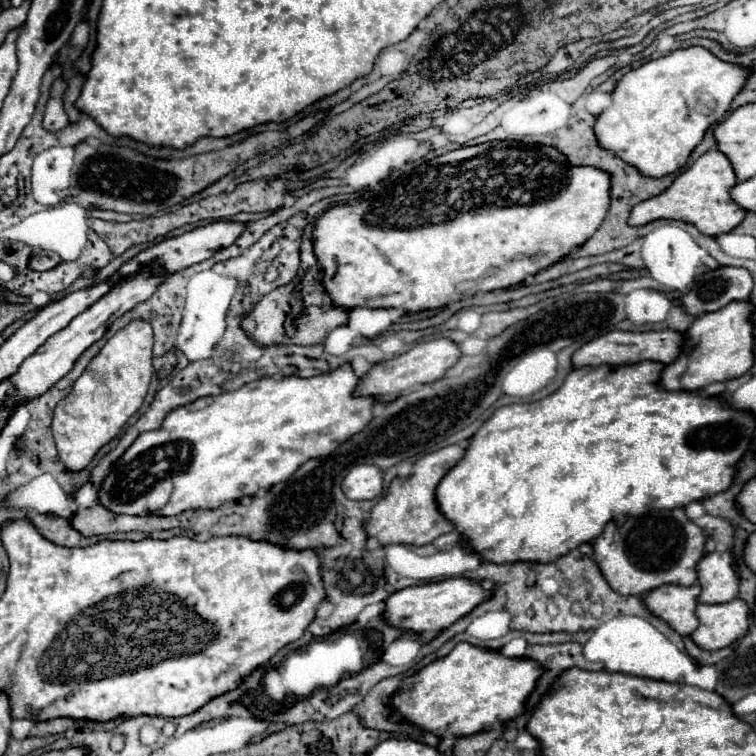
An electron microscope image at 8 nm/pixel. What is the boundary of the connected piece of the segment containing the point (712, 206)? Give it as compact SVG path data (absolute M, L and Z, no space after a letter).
M709 150L693 166L683 170L665 192L649 198L645 202L639 202L633 208L633 214L629 216L629 224L643 226L653 220L665 218L665 220L691 222L707 236L719 236L719 234L731 232L733 228L737 228L743 222L743 218L747 214L747 210L741 208L737 202L733 202L729 196L729 190L735 184L737 184L737 176L735 176L735 170L733 170L729 158L721 150Z

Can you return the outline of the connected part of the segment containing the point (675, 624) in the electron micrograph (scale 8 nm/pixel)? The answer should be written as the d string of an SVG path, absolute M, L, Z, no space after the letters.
M665 584L657 590L651 590L647 596L643 596L643 600L649 606L649 610L653 610L655 616L665 620L681 636L689 636L699 626L699 620L695 616L699 592L701 592L699 584L693 584L689 588Z

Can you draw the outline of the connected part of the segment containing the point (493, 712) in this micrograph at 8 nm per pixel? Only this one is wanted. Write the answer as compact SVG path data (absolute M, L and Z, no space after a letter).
M457 644L445 658L431 662L403 680L391 698L391 708L405 720L437 734L471 736L487 726L507 722L525 712L527 698L537 686L543 666L531 658L505 658L497 650Z

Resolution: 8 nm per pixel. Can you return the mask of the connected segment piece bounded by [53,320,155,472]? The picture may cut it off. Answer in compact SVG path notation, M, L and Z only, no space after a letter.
M145 320L129 322L129 326L121 328L113 338L107 340L107 344L99 350L99 354L87 364L87 370L77 378L69 396L57 404L55 416L53 416L53 436L57 442L61 462L69 472L85 470L91 464L93 456L105 444L109 444L117 434L121 434L125 430L127 420L141 408L141 404L145 400L151 376L155 372L151 360L153 360L153 330L151 330L149 322L145 322Z

